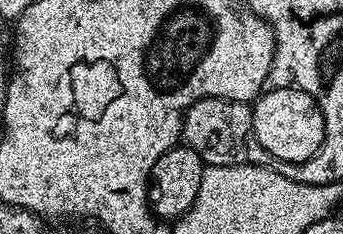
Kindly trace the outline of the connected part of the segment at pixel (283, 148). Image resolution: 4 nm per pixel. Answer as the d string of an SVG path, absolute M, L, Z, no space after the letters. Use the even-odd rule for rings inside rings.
M296 87L267 89L253 101L251 128L257 144L273 159L304 163L314 156L325 138L325 122L316 101Z

